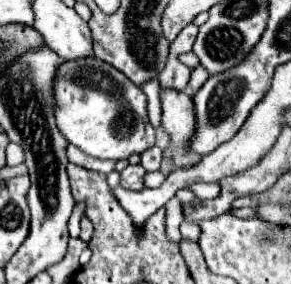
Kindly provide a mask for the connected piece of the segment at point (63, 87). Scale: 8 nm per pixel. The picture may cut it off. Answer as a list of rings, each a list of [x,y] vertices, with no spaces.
[[[85,58],[63,62],[57,78],[55,78],[55,118],[61,134],[85,154],[95,158],[109,160],[127,160],[131,154],[143,154],[145,150],[155,146],[155,128],[147,118],[147,98],[139,86],[131,84],[131,80],[99,58]]]

